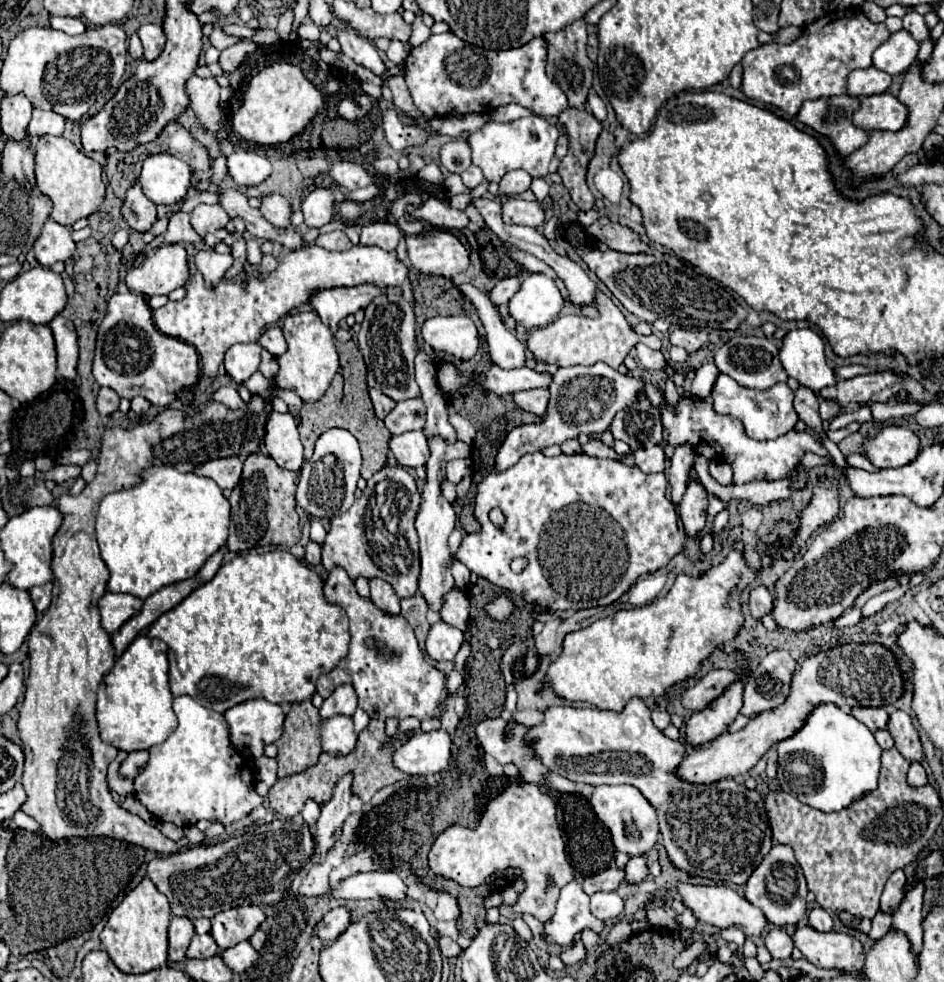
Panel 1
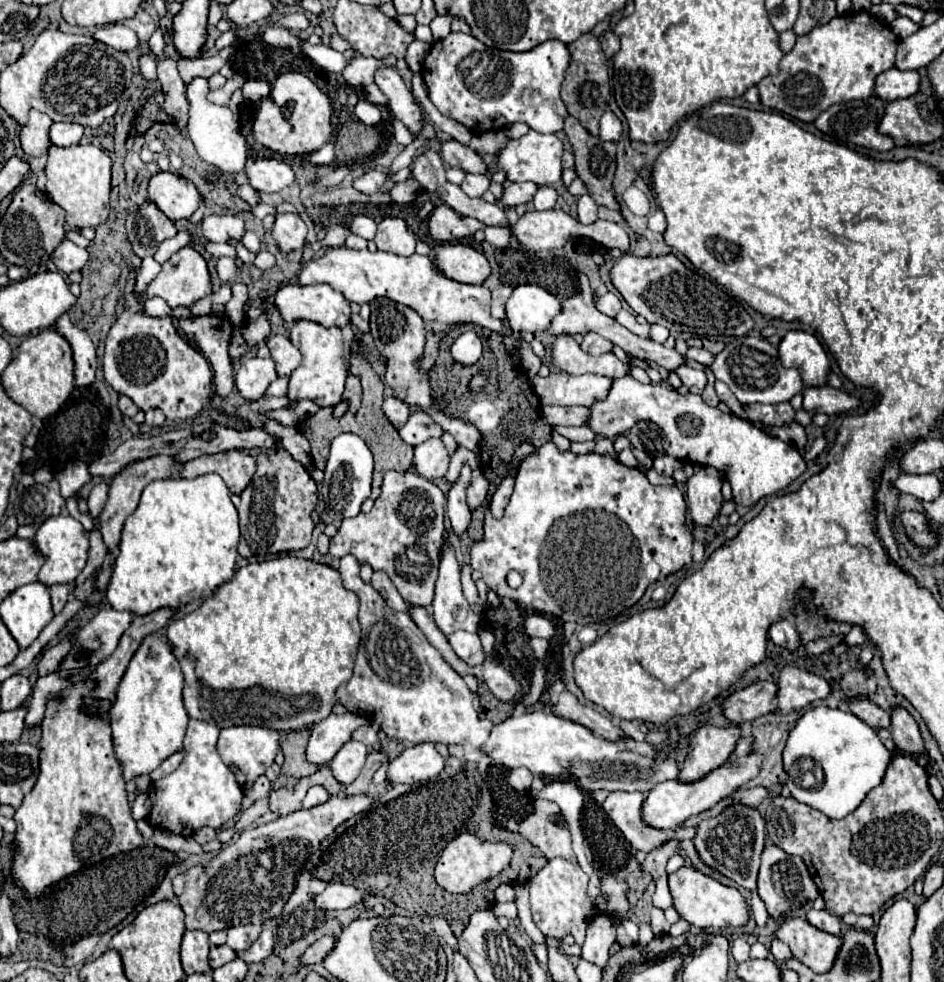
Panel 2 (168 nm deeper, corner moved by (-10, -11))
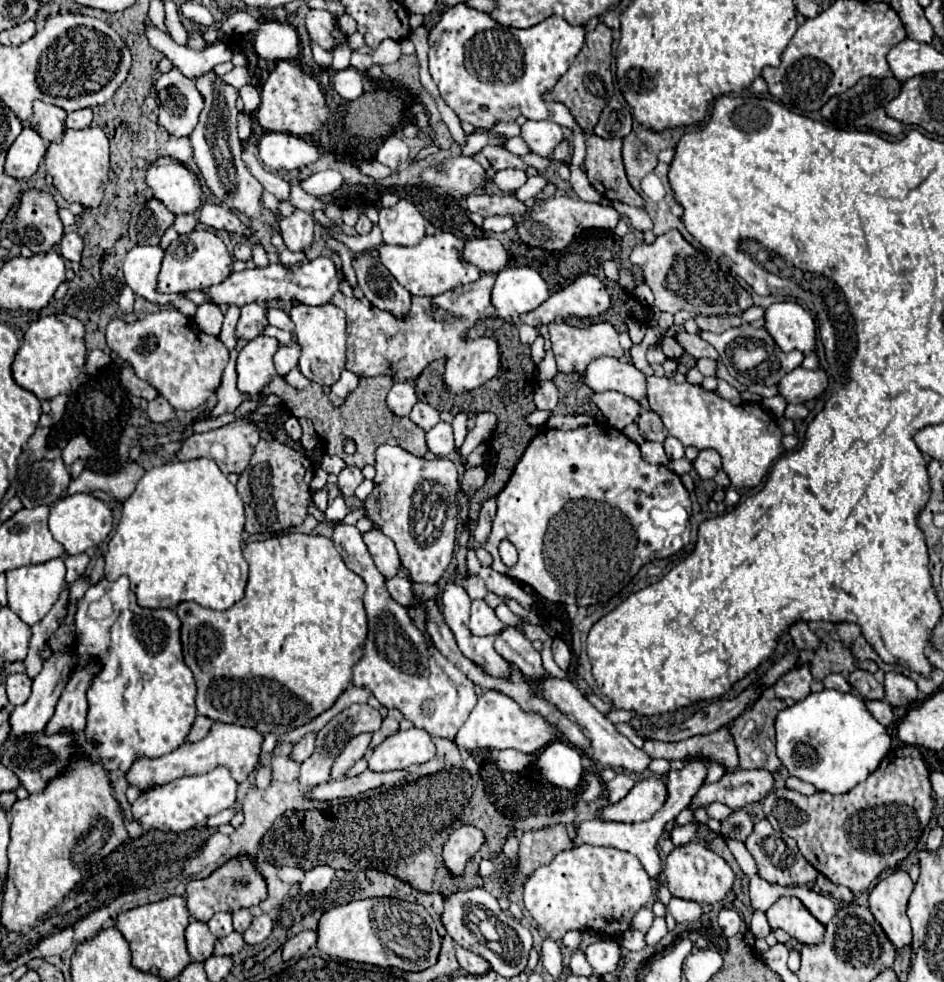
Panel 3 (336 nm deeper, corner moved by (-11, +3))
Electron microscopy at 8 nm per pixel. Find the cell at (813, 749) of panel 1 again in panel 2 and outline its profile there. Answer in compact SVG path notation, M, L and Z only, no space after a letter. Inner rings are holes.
M827 706L811 708L801 716L797 726L789 734L783 752L783 764L785 772L789 774L787 786L791 790L791 796L797 802L815 808L829 818L845 818L847 814L857 810L865 796L881 784L889 762L891 754L871 726L867 726L851 712ZM815 770L823 770L823 780L819 784L815 780L813 786L801 788L803 776L807 772L815 774Z

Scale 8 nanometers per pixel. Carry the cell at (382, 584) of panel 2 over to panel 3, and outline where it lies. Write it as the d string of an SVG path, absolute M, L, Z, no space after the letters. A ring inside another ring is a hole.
M368 530L362 534L364 544L368 546L368 552L376 564L376 568L386 576L392 578L398 574L400 568L400 558L396 552L396 546L392 544L392 540L388 540L388 536L384 536L380 530Z

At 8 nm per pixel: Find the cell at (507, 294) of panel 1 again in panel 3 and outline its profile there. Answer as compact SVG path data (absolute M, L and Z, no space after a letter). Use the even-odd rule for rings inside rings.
M482 274L480 280L472 282L472 284L464 284L460 288L454 288L452 292L444 292L440 296L412 296L412 304L410 310L404 318L392 316L392 312L384 312L376 306L368 306L368 302L358 300L354 296L344 296L342 292L336 292L336 296L332 296L330 304L342 308L346 312L346 320L348 320L348 348L346 348L346 370L358 374L360 378L370 378L370 376L392 376L394 380L414 380L420 376L420 372L432 364L434 360L444 358L444 384L448 388L448 392L452 394L462 394L462 392L470 392L478 386L482 386L484 382L488 382L490 378L496 376L498 372L498 364L500 364L500 352L498 352L498 344L496 340L488 340L488 338L476 338L470 340L466 338L466 330L470 330L478 320L488 318L488 316L496 316L496 308L490 302L490 290L494 284L494 274Z

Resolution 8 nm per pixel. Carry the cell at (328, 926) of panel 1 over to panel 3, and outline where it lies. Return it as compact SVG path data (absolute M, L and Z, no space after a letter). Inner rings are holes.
M304 930L300 934L296 934L294 938L290 938L284 948L282 948L282 960L292 960L292 958L300 958L304 956L312 946L316 944L316 932L314 930Z

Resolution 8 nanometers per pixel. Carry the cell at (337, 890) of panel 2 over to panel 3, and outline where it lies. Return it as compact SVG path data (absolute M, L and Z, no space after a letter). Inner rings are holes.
M316 866L306 872L304 880L300 882L300 890L304 894L318 894L324 892L332 880L334 880L334 870L330 866Z

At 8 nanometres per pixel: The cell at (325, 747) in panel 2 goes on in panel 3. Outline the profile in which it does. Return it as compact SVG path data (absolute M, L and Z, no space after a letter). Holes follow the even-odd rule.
M310 732L310 734L306 734L298 744L294 744L294 748L292 748L292 752L290 752L290 758L294 760L294 762L302 762L302 760L306 760L312 752L314 752L314 740L316 740L316 734L314 732Z

